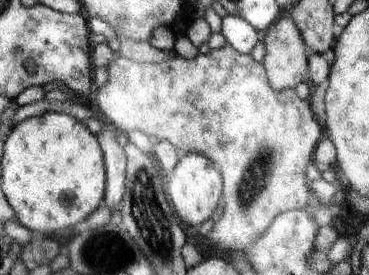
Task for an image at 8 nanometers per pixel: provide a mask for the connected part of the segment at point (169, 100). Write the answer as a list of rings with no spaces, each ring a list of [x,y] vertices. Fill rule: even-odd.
[[[228,43],[220,49],[212,49],[206,55],[199,54],[194,59],[182,59],[182,57],[176,56],[175,58],[168,59],[156,64],[135,63],[130,59],[125,59],[118,55],[117,59],[110,65],[108,69],[108,81],[98,88],[94,87],[93,96],[90,99],[90,104],[96,109],[97,114],[105,121],[112,124],[117,130],[124,131],[124,133],[130,133],[134,130],[140,130],[148,138],[156,137],[157,140],[164,139],[170,141],[176,149],[182,149],[184,153],[200,153],[200,155],[206,155],[222,175],[223,193],[222,201],[224,205],[224,211],[218,221],[214,222],[214,227],[210,231],[210,235],[206,237],[206,241],[216,247],[220,252],[230,253],[242,252],[243,249],[252,241],[252,239],[260,238],[273,223],[273,220],[280,215],[280,213],[286,213],[293,210],[305,209],[315,198],[310,189],[310,180],[308,173],[306,173],[306,167],[310,163],[314,163],[312,160],[312,153],[320,141],[320,137],[325,134],[324,128],[319,125],[316,115],[312,110],[309,99],[300,99],[296,93],[296,89],[284,89],[284,91],[274,91],[268,83],[266,71],[262,62],[254,60],[251,54],[238,53],[234,47],[230,47]]]

